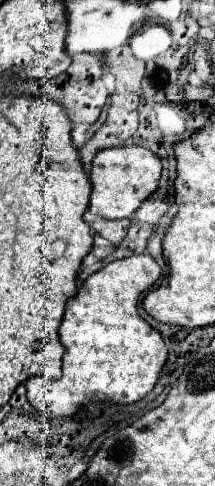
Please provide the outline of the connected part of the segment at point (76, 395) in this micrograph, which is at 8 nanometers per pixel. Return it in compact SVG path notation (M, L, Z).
M150 253L112 261L92 273L74 297L66 301L66 313L58 329L66 347L62 361L62 377L50 381L46 377L28 377L28 401L50 417L68 417L88 401L110 401L128 405L140 401L158 381L168 351L162 335L138 315L140 295L156 283L160 267Z

